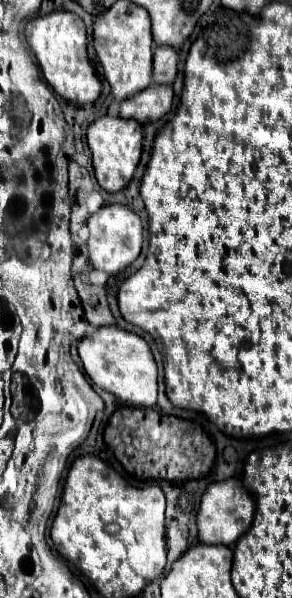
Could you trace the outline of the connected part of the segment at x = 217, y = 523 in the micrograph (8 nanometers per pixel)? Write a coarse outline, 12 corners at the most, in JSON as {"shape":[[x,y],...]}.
{"shape":[[211,483],[197,513],[201,543],[233,545],[249,529],[247,489]]}

